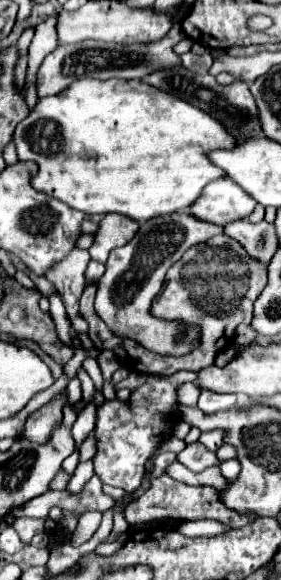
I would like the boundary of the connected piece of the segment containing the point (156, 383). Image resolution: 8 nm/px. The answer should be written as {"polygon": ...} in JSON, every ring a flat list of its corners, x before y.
{"polygon":[[180,370,178,374,172,376,148,376,146,382,132,390,132,400,120,402,120,400,106,400,102,406,96,410,96,438,98,438,98,452,94,456,94,472,102,478,104,484,122,488,124,492,134,492,142,484,144,476,144,466,148,458,160,448,160,444,172,436,174,430,174,420,178,418,178,388,186,382,194,382,194,372]]}

